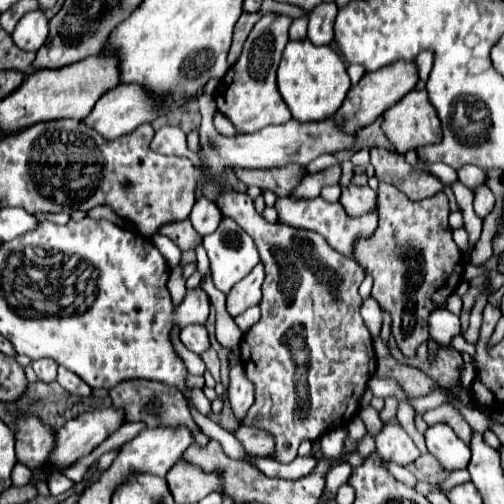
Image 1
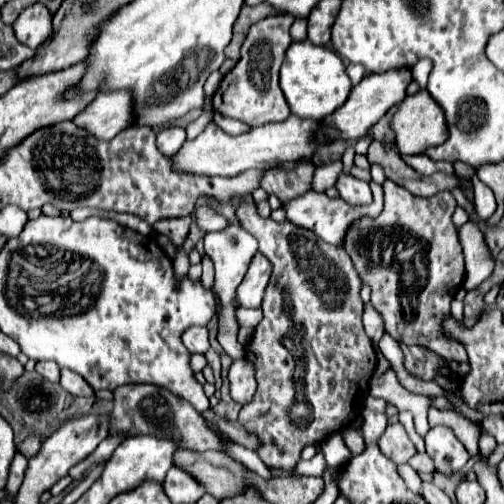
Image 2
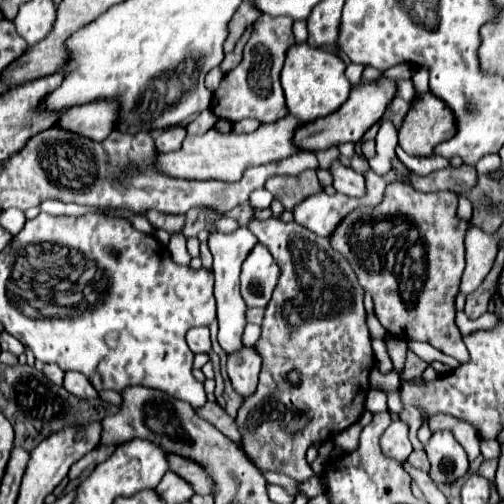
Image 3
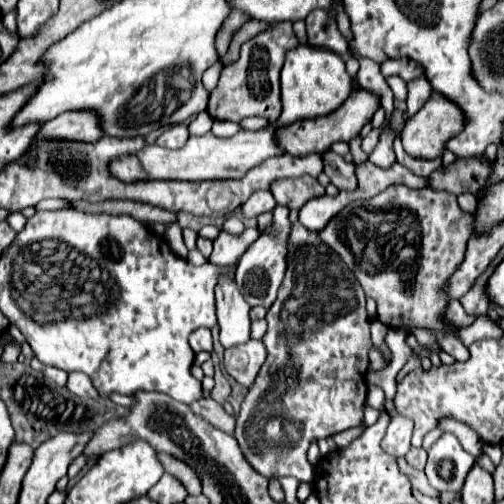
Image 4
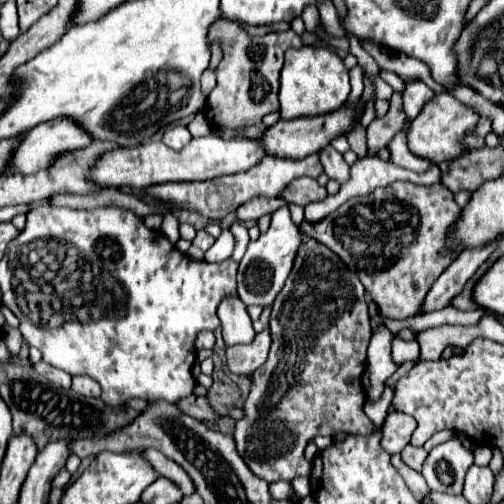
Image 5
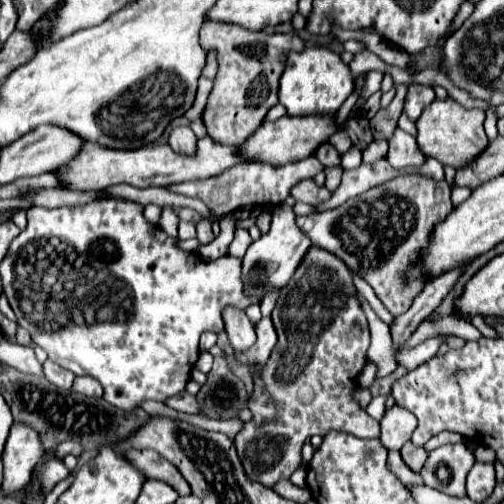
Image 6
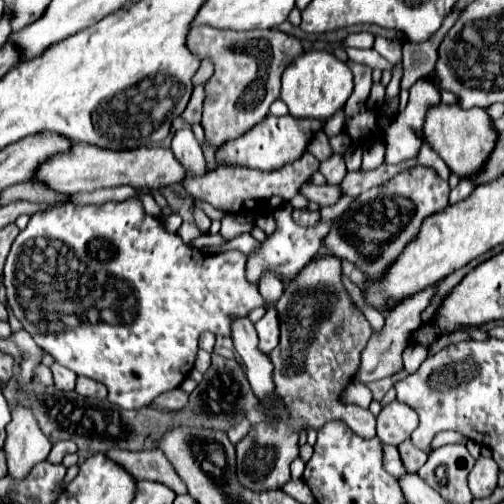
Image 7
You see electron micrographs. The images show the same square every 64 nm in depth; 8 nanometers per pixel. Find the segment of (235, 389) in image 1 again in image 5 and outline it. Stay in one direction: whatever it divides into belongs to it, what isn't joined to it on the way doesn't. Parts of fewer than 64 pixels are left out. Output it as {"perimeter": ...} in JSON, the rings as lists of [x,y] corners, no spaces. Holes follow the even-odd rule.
{"perimeter":[[[264,330],[262,334],[256,334],[252,344],[238,344],[226,348],[226,366],[232,374],[250,378],[252,372],[256,372],[268,356],[270,350],[270,332]]]}

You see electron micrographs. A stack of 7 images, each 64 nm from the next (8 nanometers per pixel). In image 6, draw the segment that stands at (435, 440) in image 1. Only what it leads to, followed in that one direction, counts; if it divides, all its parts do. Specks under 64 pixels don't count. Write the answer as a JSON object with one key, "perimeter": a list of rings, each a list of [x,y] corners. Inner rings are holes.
{"perimeter":[[[446,444],[428,454],[420,476],[426,486],[448,496],[466,496],[464,482],[474,462],[474,454],[466,444]]]}

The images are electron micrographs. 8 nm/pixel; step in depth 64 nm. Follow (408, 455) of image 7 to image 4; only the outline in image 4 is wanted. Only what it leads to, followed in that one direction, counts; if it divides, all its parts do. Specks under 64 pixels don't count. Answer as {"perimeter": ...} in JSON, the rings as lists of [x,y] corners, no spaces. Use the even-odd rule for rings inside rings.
{"perimeter":[[[412,448],[412,450],[406,454],[406,460],[408,460],[408,464],[410,464],[410,466],[414,466],[414,468],[418,468],[418,470],[424,470],[426,456],[424,456],[424,452],[422,452],[422,450]]]}

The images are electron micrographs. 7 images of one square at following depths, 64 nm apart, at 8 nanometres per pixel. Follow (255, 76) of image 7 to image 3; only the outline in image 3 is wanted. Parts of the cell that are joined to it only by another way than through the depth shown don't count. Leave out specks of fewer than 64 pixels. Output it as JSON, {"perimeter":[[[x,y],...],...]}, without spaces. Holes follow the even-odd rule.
{"perimeter":[[[260,16],[260,20],[254,22],[250,40],[244,46],[242,62],[222,78],[218,90],[212,94],[210,108],[218,118],[224,118],[230,122],[236,122],[242,118],[272,122],[288,114],[282,86],[280,86],[280,70],[284,64],[286,50],[294,44],[292,22],[294,20],[288,20],[288,16],[282,16],[282,18]]]}

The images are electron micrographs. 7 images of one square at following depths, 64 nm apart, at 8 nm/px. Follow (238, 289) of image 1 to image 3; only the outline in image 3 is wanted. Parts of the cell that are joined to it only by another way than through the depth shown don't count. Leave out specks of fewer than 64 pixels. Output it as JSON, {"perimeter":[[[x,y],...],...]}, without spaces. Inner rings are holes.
{"perimeter":[[[256,244],[256,248],[242,264],[240,294],[244,302],[248,306],[266,306],[278,282],[278,274],[280,268],[274,262],[272,254],[262,244]]]}

